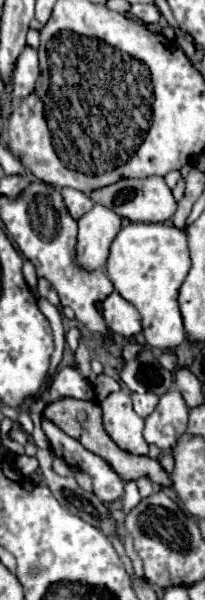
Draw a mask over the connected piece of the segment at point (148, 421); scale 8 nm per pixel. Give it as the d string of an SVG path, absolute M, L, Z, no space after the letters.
M169 390L159 398L151 416L145 418L145 440L157 444L161 450L171 450L175 440L185 432L189 406L177 390Z

